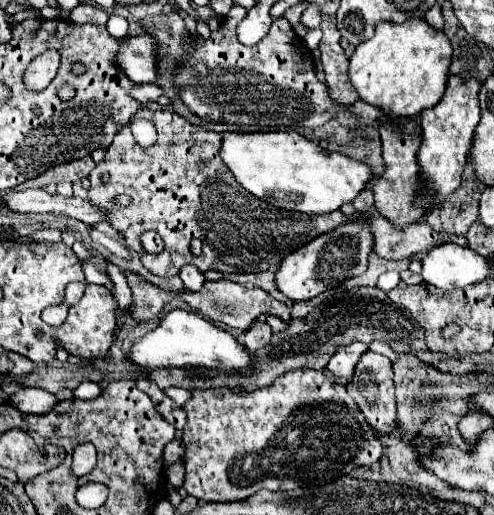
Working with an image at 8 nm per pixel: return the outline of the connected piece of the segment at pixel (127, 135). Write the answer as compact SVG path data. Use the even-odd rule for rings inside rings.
M141 108L133 120L145 118L149 120L155 130L157 130L157 142L149 148L141 148L131 134L131 122L115 136L115 140L111 142L111 146L105 152L105 158L91 170L89 180L91 180L91 188L89 188L89 200L93 206L97 206L101 212L103 210L111 210L107 214L107 222L123 234L125 238L125 246L133 252L139 254L143 266L147 270L151 270L157 276L175 276L179 274L181 266L189 264L189 242L193 238L199 238L203 242L203 252L197 258L191 258L191 262L201 270L219 270L223 274L233 274L233 272L263 272L269 268L277 268L279 262L283 262L293 250L297 250L299 246L307 244L309 240L313 240L317 234L329 232L335 226L339 226L341 222L347 220L345 214L341 214L339 210L329 212L329 214L301 214L301 212L287 212L287 210L279 210L275 206L271 206L265 200L259 200L257 196L249 194L241 184L237 184L237 180L233 178L233 174L229 172L229 168L223 164L223 160L219 158L219 146L221 146L221 136L213 130L203 128L201 124L191 124L189 120L185 120L179 114L171 114L169 110L147 110ZM113 158L119 162L119 166L113 166ZM101 174L109 174L111 180L109 184L101 184ZM115 194L127 194L131 196L131 206L125 208L113 208L107 200L101 198L111 198ZM147 230L155 230L163 242L165 242L165 250L159 254L151 254L141 246L141 234Z

